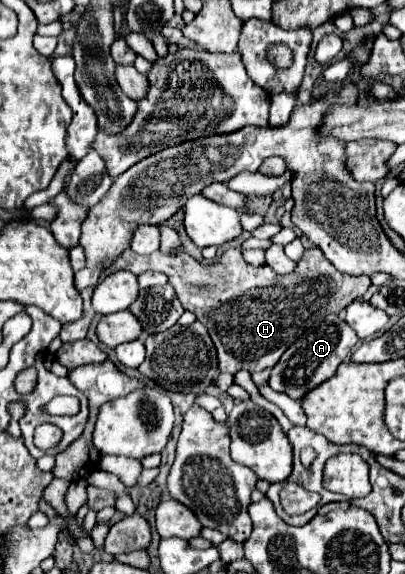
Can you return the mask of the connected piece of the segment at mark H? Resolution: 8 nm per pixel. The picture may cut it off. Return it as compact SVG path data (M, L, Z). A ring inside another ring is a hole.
M230 248L222 254L220 262L200 264L190 254L166 256L154 252L150 256L138 256L128 250L106 268L102 276L116 270L128 270L132 274L142 274L146 270L164 272L176 290L184 310L196 314L196 318L208 328L210 338L218 352L218 370L236 374L238 370L258 372L272 368L290 344L298 340L310 324L322 316L338 314L346 304L362 298L370 288L368 276L350 276L338 272L320 248L310 248L298 262L292 274L280 276L270 266L254 268L246 264L238 248Z

